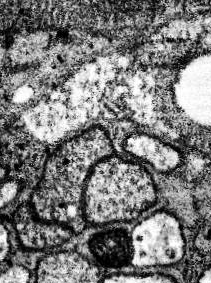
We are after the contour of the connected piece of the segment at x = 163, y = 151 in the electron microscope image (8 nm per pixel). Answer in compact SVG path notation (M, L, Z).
M131 134L125 140L125 150L135 158L149 162L157 172L171 172L183 162L179 150L147 134Z

